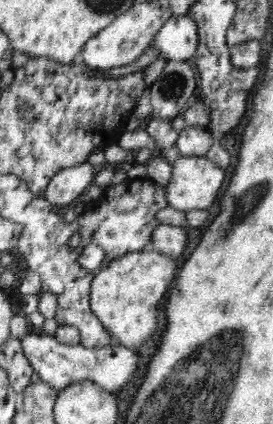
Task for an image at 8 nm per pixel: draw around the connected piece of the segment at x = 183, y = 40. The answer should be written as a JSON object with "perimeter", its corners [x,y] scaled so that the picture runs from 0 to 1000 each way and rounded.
{"perimeter":[[[630,38],[619,50],[575,73],[553,106],[582,116],[582,132],[601,132],[608,144],[692,144],[722,120],[729,80],[722,80],[722,54],[692,38]]]}

